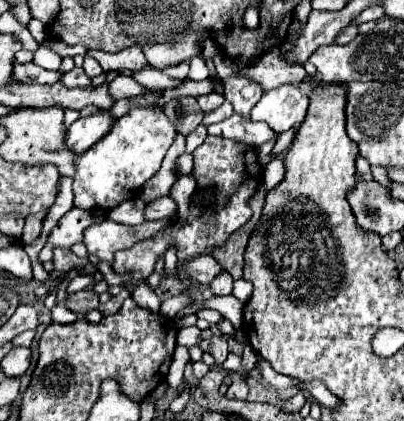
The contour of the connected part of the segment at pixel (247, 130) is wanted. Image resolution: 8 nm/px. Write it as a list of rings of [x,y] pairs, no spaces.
[[[232,115],[230,119],[224,119],[220,123],[208,125],[208,135],[232,139],[236,143],[244,143],[250,147],[258,147],[258,145],[274,141],[278,137],[278,133],[274,133],[268,125],[254,123],[254,121],[238,117],[238,115]]]

